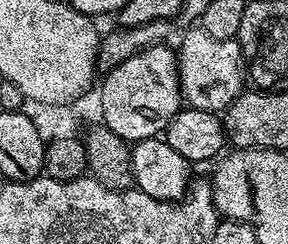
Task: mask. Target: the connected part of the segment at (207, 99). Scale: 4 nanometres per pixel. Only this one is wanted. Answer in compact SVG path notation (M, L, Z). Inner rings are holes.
M188 28L178 45L180 93L188 106L206 112L223 112L246 89L246 63L236 38L217 40L203 28Z

